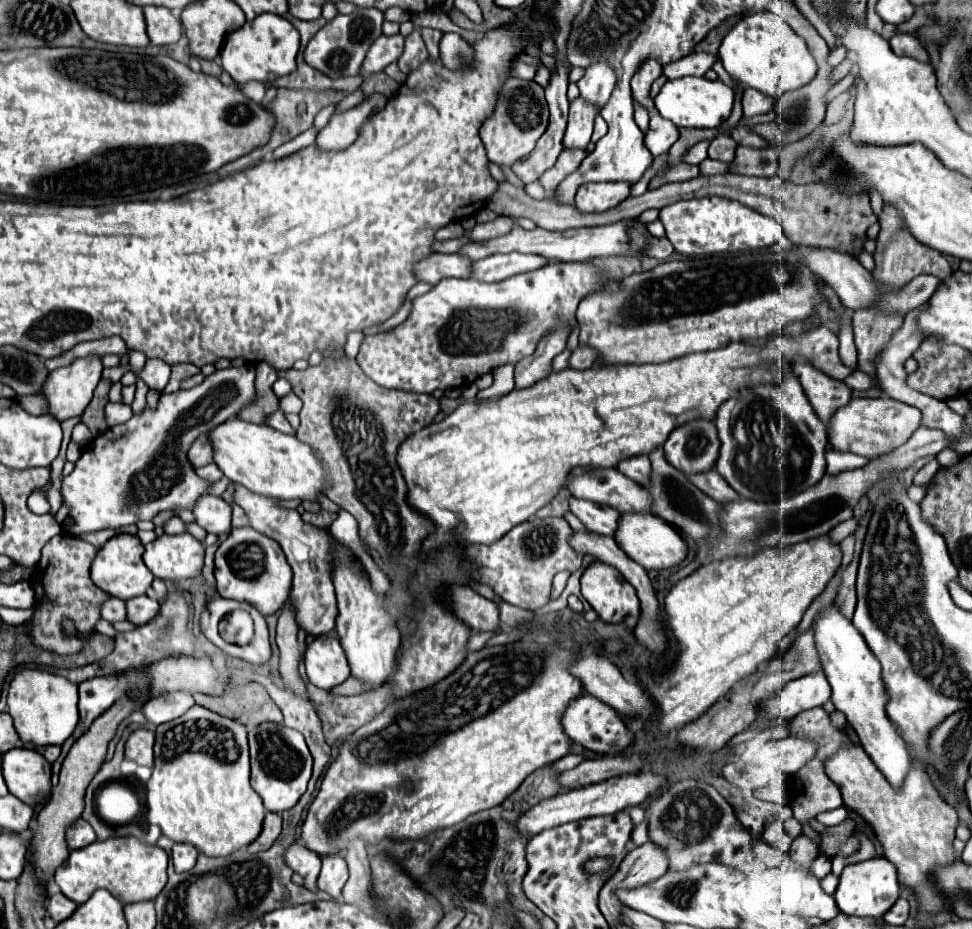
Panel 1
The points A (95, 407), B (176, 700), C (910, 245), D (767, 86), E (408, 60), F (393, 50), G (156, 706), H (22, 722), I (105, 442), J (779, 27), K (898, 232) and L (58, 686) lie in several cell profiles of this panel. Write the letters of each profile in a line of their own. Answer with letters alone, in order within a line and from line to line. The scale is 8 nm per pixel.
A
B G
C K
D J
E
F
H L
I

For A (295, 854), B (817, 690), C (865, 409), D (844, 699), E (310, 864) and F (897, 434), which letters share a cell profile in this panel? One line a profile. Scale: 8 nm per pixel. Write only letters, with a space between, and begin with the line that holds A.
A E
B
C F
D

